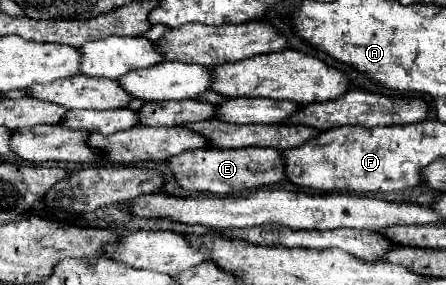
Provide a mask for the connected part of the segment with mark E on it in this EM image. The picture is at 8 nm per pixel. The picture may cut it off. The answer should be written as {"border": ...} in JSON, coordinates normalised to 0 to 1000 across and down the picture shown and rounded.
{"border":[[[547,516],[547,523],[444,523],[413,530],[368,565],[399,649],[422,677],[516,684],[552,663],[578,663],[637,635],[637,565],[623,523],[610,516]]]}

